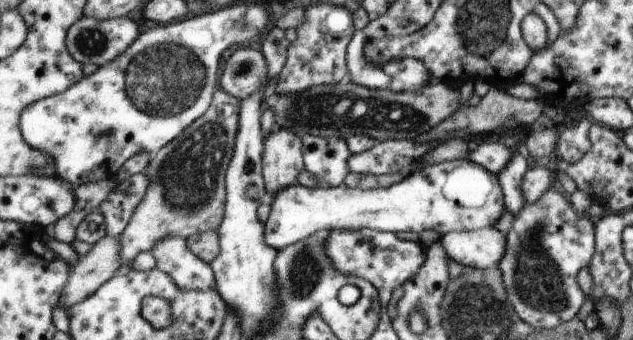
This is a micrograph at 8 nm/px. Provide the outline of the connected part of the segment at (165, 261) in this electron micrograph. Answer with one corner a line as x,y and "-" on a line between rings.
165,237
151,249
157,259
157,269
173,277
179,291
209,291
215,289
214,277
208,263
201,261
181,237

